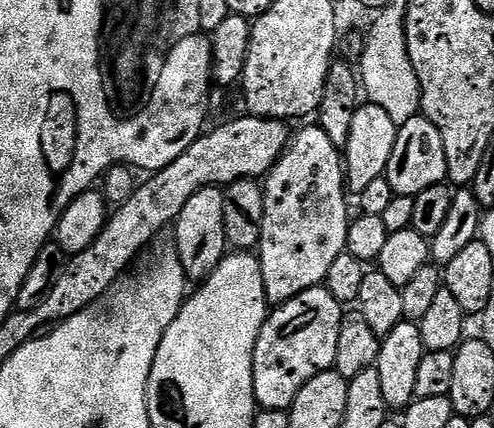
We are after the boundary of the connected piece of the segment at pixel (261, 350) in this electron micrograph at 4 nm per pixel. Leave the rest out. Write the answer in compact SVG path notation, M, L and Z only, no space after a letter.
M323 286L301 292L293 300L276 306L268 313L267 322L261 328L253 356L253 388L255 401L264 410L290 411L297 392L321 372L332 369L337 356L337 336L341 332L344 307Z

